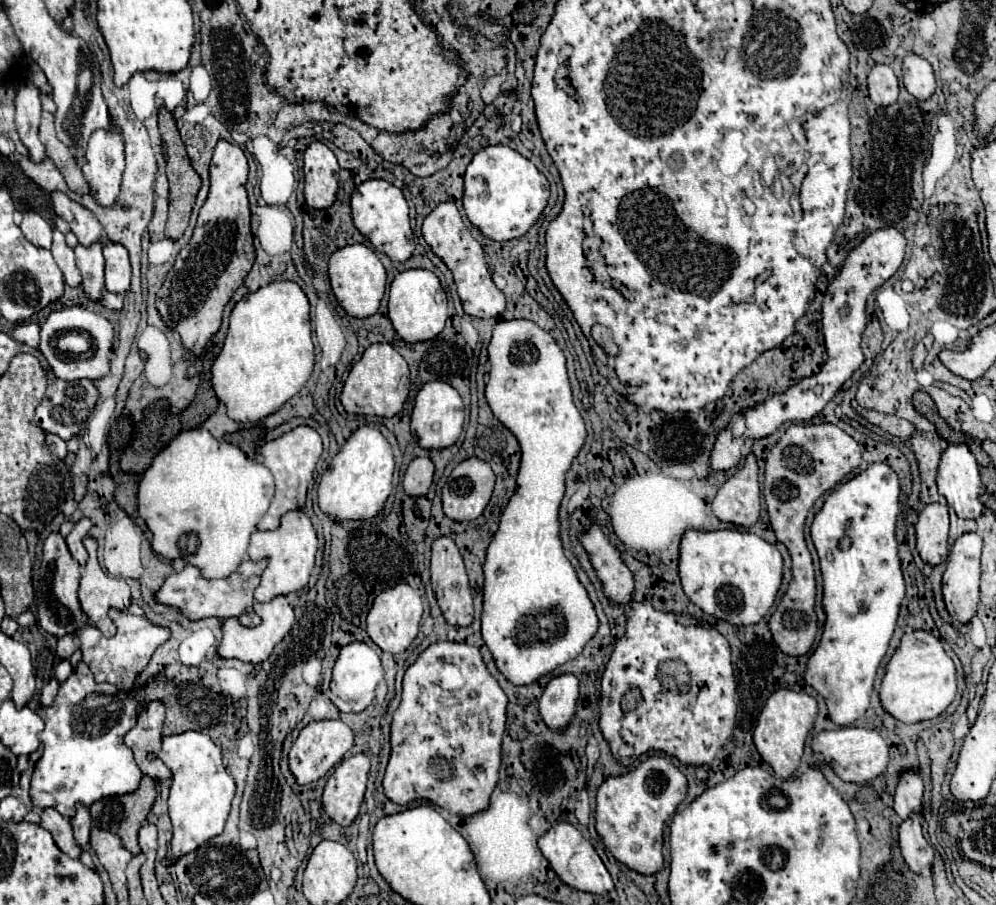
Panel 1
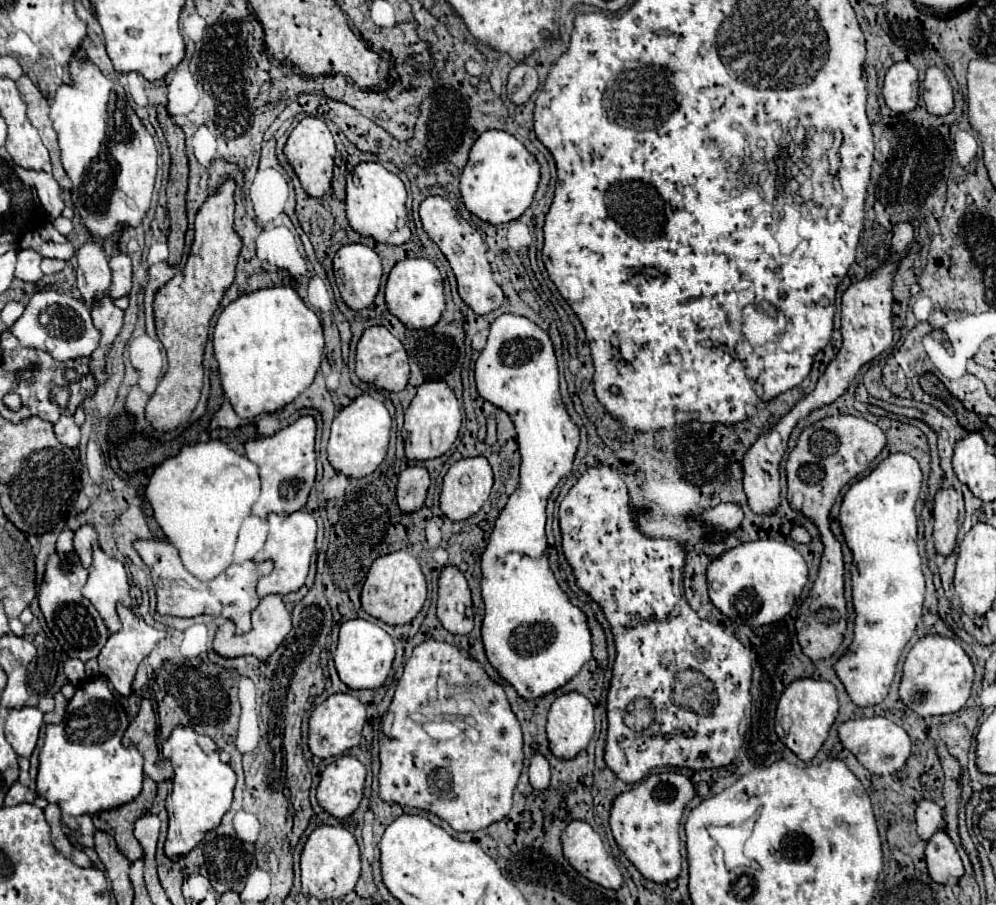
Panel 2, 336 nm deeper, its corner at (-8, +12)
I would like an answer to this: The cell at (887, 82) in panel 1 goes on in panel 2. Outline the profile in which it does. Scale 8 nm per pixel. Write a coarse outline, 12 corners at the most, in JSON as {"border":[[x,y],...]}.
{"border":[[893,63],[885,75],[883,97],[895,113],[915,109],[917,69]]}

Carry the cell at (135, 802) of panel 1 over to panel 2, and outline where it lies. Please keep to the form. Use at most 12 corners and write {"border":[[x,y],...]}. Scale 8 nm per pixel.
{"border":[[145,777],[133,801],[95,815],[95,827],[111,831],[119,851],[137,861],[143,847],[133,835],[147,813],[157,783]]}

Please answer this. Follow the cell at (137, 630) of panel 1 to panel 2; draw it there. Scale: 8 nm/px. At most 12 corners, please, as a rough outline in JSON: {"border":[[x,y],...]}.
{"border":[[117,605],[121,631],[97,655],[99,673],[129,695],[137,665],[165,637]]}

